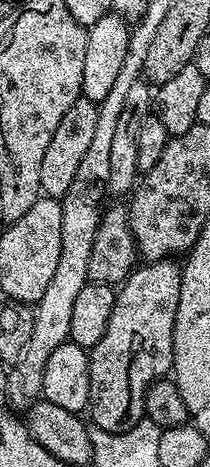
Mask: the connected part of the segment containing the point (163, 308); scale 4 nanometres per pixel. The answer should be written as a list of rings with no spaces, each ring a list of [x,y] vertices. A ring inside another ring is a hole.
[[[174,259],[156,260],[136,267],[115,293],[113,314],[97,346],[89,350],[89,413],[96,429],[117,432],[127,410],[127,362],[131,336],[147,322],[175,322],[181,298],[183,269]]]

